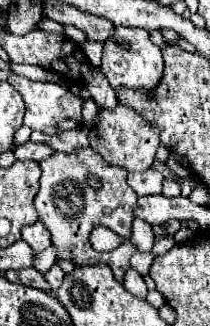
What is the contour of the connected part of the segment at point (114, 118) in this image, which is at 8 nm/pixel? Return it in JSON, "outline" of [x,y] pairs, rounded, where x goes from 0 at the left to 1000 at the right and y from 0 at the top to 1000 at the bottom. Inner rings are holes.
{"outline":[[[557,322],[529,340],[481,340],[471,377],[424,402],[424,445],[462,469],[481,469],[529,506],[595,512],[605,525],[700,525],[738,494],[757,426],[748,396],[690,383],[690,371],[671,371],[671,359],[633,347],[633,334]]]}

